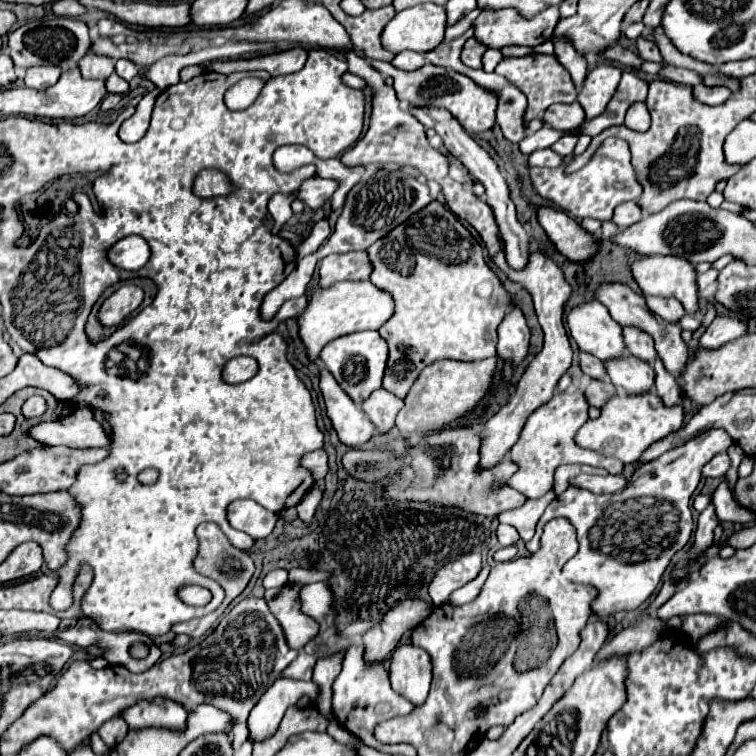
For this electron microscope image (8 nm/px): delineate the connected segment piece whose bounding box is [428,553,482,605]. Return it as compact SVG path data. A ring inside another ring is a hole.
M478 553L462 555L460 559L448 563L448 567L442 567L434 575L434 579L428 587L434 605L444 603L452 591L456 591L462 585L466 585L468 581L476 579L480 569L482 569L482 557Z

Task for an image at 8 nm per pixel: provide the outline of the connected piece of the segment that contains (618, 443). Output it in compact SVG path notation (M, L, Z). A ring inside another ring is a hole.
M620 393L606 403L598 419L588 421L578 431L576 443L580 443L586 449L600 451L608 457L616 457L622 463L636 463L652 443L668 437L670 433L676 433L682 427L682 423L684 423L682 407L680 405L666 407L656 393L644 393L644 395Z

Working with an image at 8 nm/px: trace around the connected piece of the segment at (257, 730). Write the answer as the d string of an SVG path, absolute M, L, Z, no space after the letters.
M276 679L276 683L260 697L256 707L248 715L248 739L252 743L264 741L276 733L288 707L296 705L302 695L308 695L310 701L316 701L320 689L316 683L300 683L294 679Z

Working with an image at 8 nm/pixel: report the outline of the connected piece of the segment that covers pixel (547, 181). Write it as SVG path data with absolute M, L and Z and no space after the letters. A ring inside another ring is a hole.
M616 137L606 139L600 145L600 149L594 153L590 163L586 167L582 167L580 171L568 175L560 167L556 167L556 169L530 167L530 181L542 199L550 201L564 213L572 215L574 219L592 217L598 221L610 221L616 205L626 203L626 201L636 201L642 193L642 187L640 187L640 183L636 183L636 173L632 171L632 165L630 165L628 143L624 139L616 139Z

